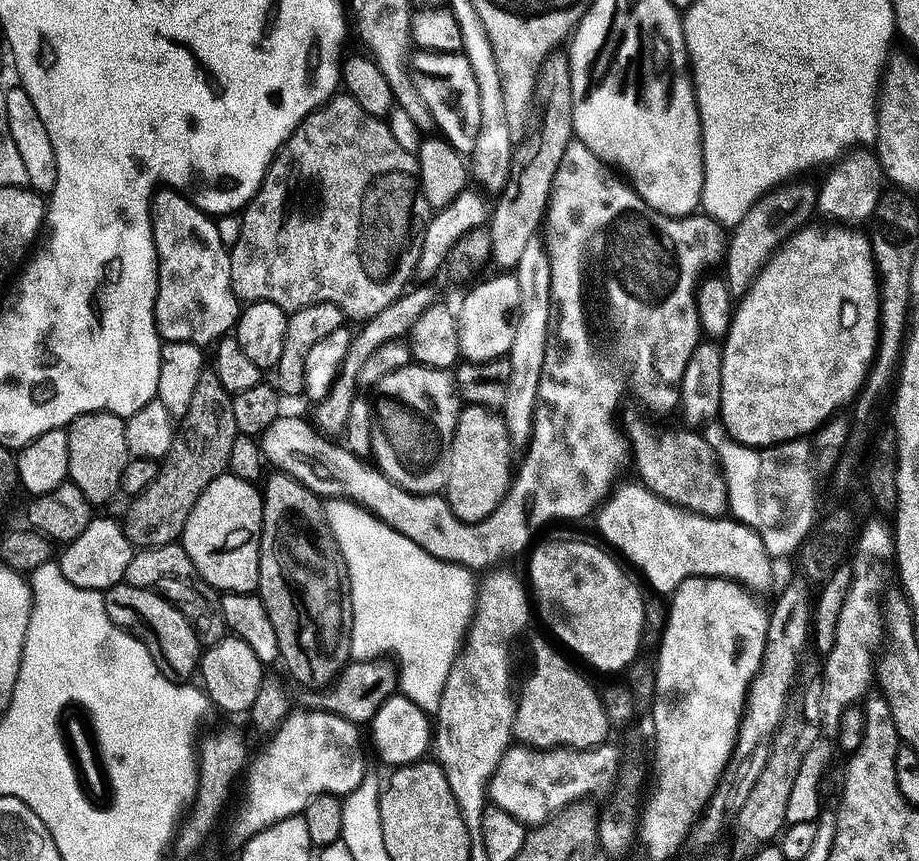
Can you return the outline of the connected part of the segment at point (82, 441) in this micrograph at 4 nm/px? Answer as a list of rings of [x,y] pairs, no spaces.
[[[91,412],[79,416],[67,429],[70,438],[70,470],[68,479],[93,506],[108,504],[121,491],[130,459],[126,446],[127,419],[109,412]]]

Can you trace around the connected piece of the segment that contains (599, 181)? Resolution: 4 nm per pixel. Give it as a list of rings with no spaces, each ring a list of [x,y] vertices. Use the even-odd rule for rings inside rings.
[[[573,139],[570,146],[566,146],[566,154],[562,154],[562,166],[558,166],[558,174],[552,183],[552,193],[548,203],[548,214],[546,217],[546,232],[548,230],[548,240],[546,247],[550,258],[550,270],[552,271],[552,307],[554,309],[554,335],[548,342],[548,353],[544,363],[544,373],[540,383],[540,403],[536,406],[536,425],[532,431],[532,442],[523,453],[524,462],[519,463],[518,471],[515,473],[512,488],[508,492],[508,497],[486,518],[481,524],[471,524],[462,522],[458,514],[450,506],[450,502],[440,494],[434,496],[419,496],[413,492],[406,491],[402,486],[398,486],[389,476],[385,476],[379,468],[373,466],[367,459],[360,459],[347,447],[331,444],[331,439],[321,435],[311,423],[308,424],[300,416],[281,415],[280,419],[264,431],[262,437],[263,457],[269,465],[273,464],[273,469],[286,473],[290,478],[302,482],[315,496],[327,498],[328,500],[350,500],[363,505],[372,512],[386,526],[392,527],[400,535],[410,538],[411,542],[416,542],[418,546],[440,559],[442,563],[457,564],[458,567],[471,569],[476,574],[484,574],[489,570],[496,570],[505,562],[512,562],[515,556],[520,556],[529,551],[537,543],[539,534],[543,528],[548,528],[551,524],[556,524],[559,520],[584,520],[588,515],[591,517],[603,505],[604,501],[612,495],[621,479],[620,471],[630,464],[630,440],[623,431],[616,429],[616,415],[620,412],[620,403],[628,396],[628,391],[636,394],[637,398],[645,404],[652,412],[664,416],[667,412],[677,411],[681,407],[681,384],[686,368],[690,365],[690,360],[694,357],[694,352],[702,343],[702,333],[700,331],[700,319],[698,318],[698,306],[696,305],[696,290],[700,286],[702,277],[709,270],[716,270],[723,265],[728,255],[729,237],[726,235],[724,225],[716,220],[710,219],[706,214],[687,216],[681,220],[670,218],[666,214],[658,214],[647,204],[631,184],[625,182],[613,169],[603,164],[581,140]]]

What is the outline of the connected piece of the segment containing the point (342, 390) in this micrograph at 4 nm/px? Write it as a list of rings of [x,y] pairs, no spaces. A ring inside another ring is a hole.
[[[420,286],[424,288],[413,287],[404,293],[400,299],[396,300],[386,310],[382,310],[382,314],[378,314],[375,318],[367,321],[363,325],[364,328],[359,333],[353,335],[352,345],[346,356],[346,362],[340,376],[336,380],[336,384],[332,387],[331,394],[325,400],[319,401],[316,412],[316,420],[314,424],[321,433],[332,434],[330,432],[343,433],[350,418],[351,406],[358,397],[358,381],[362,374],[362,369],[366,367],[366,362],[370,362],[370,358],[374,358],[374,354],[382,347],[395,340],[404,340],[411,333],[412,328],[418,322],[418,318],[422,318],[422,314],[426,314],[426,310],[437,307],[436,292],[432,286]]]

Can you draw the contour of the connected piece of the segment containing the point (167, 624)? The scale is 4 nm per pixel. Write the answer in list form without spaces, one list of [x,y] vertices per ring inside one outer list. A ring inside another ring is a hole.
[[[127,582],[114,586],[103,593],[106,612],[110,622],[118,626],[126,634],[138,638],[146,650],[150,650],[150,658],[162,670],[167,680],[188,682],[197,675],[202,659],[202,645],[194,626],[166,598],[148,588],[135,588]]]

